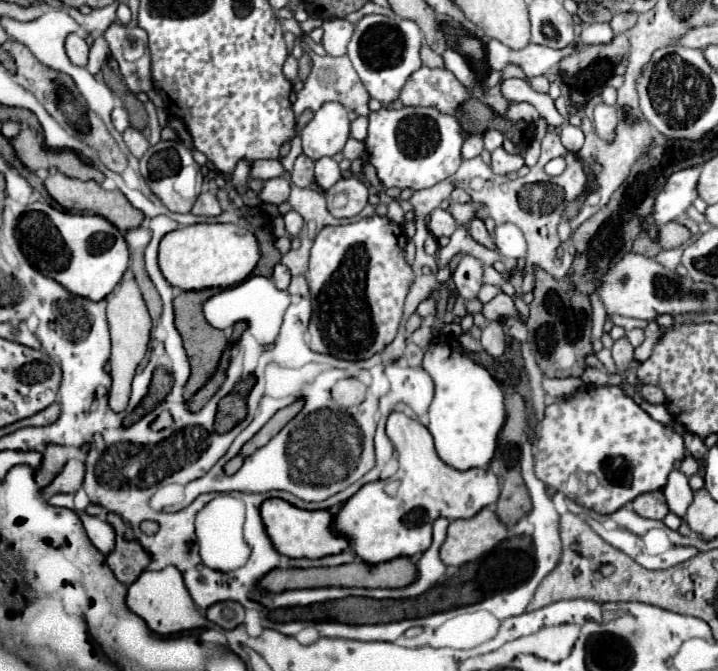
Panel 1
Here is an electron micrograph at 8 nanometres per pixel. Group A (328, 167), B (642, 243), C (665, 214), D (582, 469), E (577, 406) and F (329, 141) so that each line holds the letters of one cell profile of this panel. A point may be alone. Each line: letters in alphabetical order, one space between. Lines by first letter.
A
B
C
D E
F

